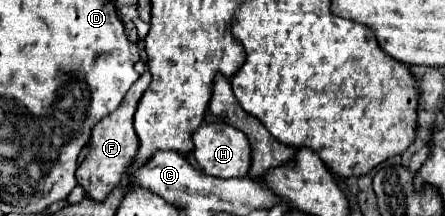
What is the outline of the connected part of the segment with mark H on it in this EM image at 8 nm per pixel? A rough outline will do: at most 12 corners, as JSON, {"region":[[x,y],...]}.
{"region":[[203,123],[193,133],[199,167],[245,177],[251,145],[241,129]]}

